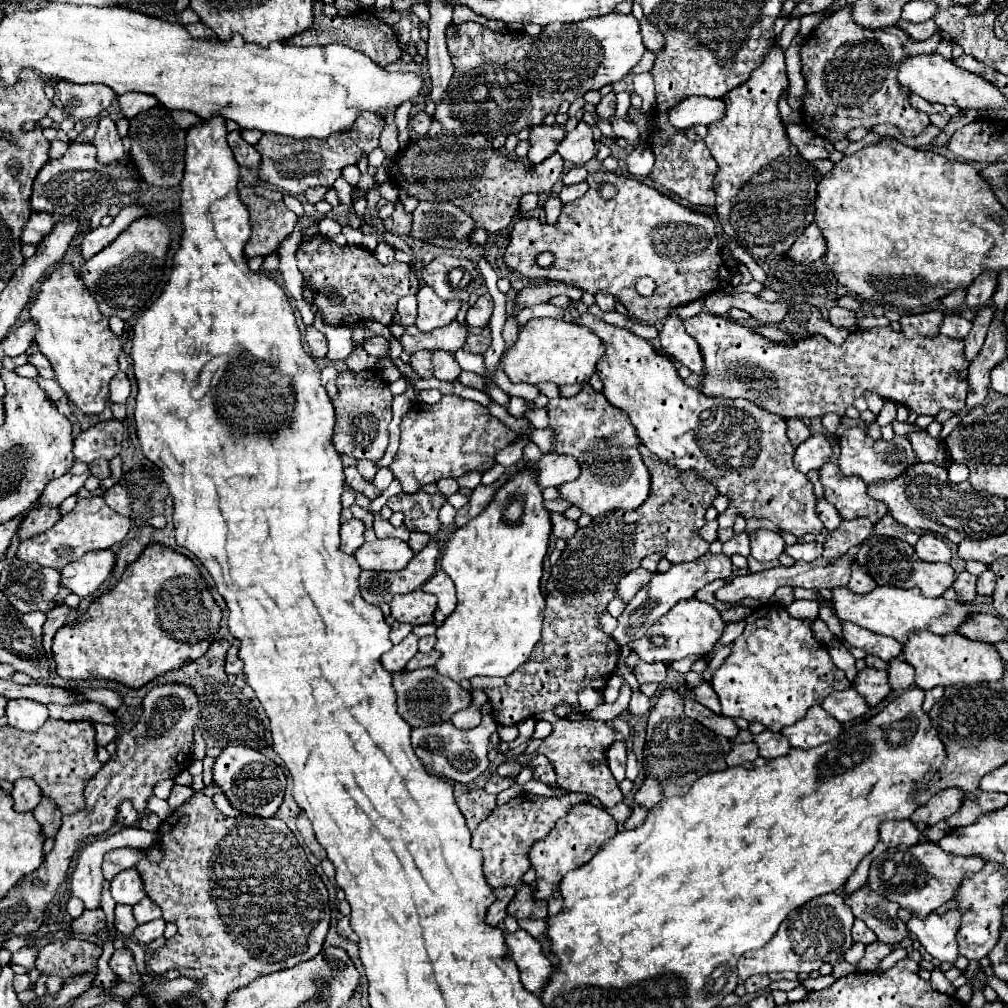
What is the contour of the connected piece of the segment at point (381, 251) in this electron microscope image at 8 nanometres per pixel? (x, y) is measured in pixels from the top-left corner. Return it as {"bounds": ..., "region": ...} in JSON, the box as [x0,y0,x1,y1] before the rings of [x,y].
{"bounds":[373,242,395,264],"region":[[[379,242],[373,254],[377,256],[377,260],[379,260],[381,264],[391,264],[391,262],[395,260],[395,258],[393,258],[393,256],[395,256],[395,250],[393,250],[387,242]]]}

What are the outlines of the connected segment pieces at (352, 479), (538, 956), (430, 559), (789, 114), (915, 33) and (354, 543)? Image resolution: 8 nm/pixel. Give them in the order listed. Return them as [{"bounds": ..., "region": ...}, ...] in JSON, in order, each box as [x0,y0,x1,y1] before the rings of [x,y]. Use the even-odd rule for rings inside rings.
[{"bounds":[343,456,381,500],"region":[[[343,456],[343,468],[345,468],[345,484],[351,486],[355,492],[363,494],[369,500],[375,500],[381,492],[373,486],[373,482],[367,482],[359,472],[357,472],[357,460]]]},{"bounds":[505,928,553,996],"region":[[[521,928],[513,934],[507,932],[505,944],[507,944],[507,956],[511,960],[515,960],[517,968],[521,972],[523,986],[531,994],[539,996],[553,972],[553,966],[551,966],[549,958],[543,954],[541,944]]]},{"bounds":[359,536,441,604],"region":[[[431,536],[429,544],[401,572],[361,572],[359,590],[369,604],[391,602],[397,594],[407,594],[425,584],[433,576],[441,558],[441,542]]]},{"bounds":[779,88,801,124],"region":[[[785,88],[783,94],[781,94],[781,98],[779,98],[781,120],[783,120],[783,124],[797,124],[797,122],[801,122],[801,120],[799,120],[799,112],[793,112],[791,106],[787,104],[787,90],[789,90],[789,88]]]},{"bounds":[897,20,935,42],"region":[[[899,20],[897,26],[899,26],[901,30],[905,30],[905,32],[907,32],[913,40],[917,40],[917,42],[927,40],[927,38],[933,36],[933,32],[935,32],[935,22],[933,22],[933,20],[927,20],[927,22],[923,22],[923,24],[907,24],[905,20]]]},{"bounds":[341,518,365,554],"region":[[[351,518],[341,526],[341,550],[347,554],[353,554],[363,542],[363,532],[365,532],[365,524],[359,518]]]}]

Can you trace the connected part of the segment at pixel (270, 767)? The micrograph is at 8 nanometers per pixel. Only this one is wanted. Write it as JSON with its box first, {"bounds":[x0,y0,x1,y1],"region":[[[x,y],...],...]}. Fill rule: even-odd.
{"bounds":[213,746,285,818],"region":[[[227,746],[217,756],[213,766],[213,782],[223,790],[223,794],[227,796],[227,800],[235,810],[249,816],[261,816],[261,818],[275,816],[285,794],[283,770],[273,760],[247,746]]]}

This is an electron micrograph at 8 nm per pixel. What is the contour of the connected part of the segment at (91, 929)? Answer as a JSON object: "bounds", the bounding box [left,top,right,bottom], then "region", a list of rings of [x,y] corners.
{"bounds":[71,910,105,934],"region":[[[85,910],[79,918],[71,922],[71,932],[75,934],[99,934],[105,928],[103,910]]]}

